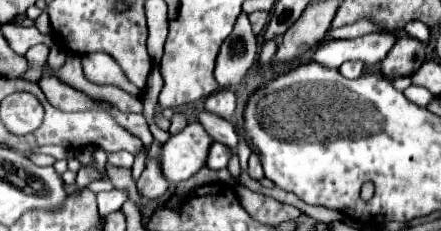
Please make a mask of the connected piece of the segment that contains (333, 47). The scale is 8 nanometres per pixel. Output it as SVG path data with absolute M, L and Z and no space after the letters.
M365 35L349 41L325 39L325 43L313 49L311 61L337 69L345 61L363 61L367 65L373 65L385 59L395 41L397 41L395 35Z

